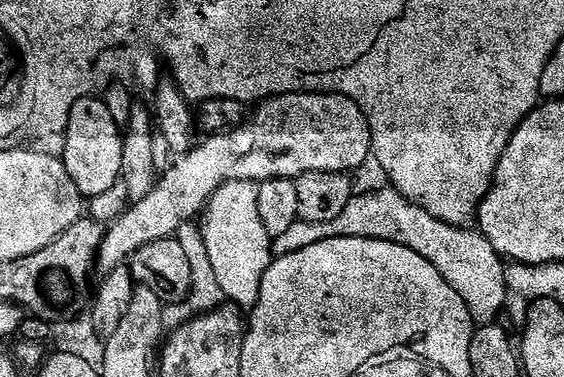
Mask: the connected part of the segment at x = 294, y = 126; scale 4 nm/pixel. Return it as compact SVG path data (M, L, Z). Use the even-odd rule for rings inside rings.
M275 95L264 100L238 127L226 129L221 135L208 136L186 152L174 158L169 167L158 178L156 185L143 197L143 201L132 204L108 224L101 248L97 253L95 267L102 276L107 276L117 266L132 260L133 254L143 245L151 245L160 239L176 236L177 230L185 223L192 223L204 210L207 200L227 181L251 181L258 185L272 179L297 180L303 173L353 173L356 167L370 162L373 142L365 115L351 101L342 95Z

